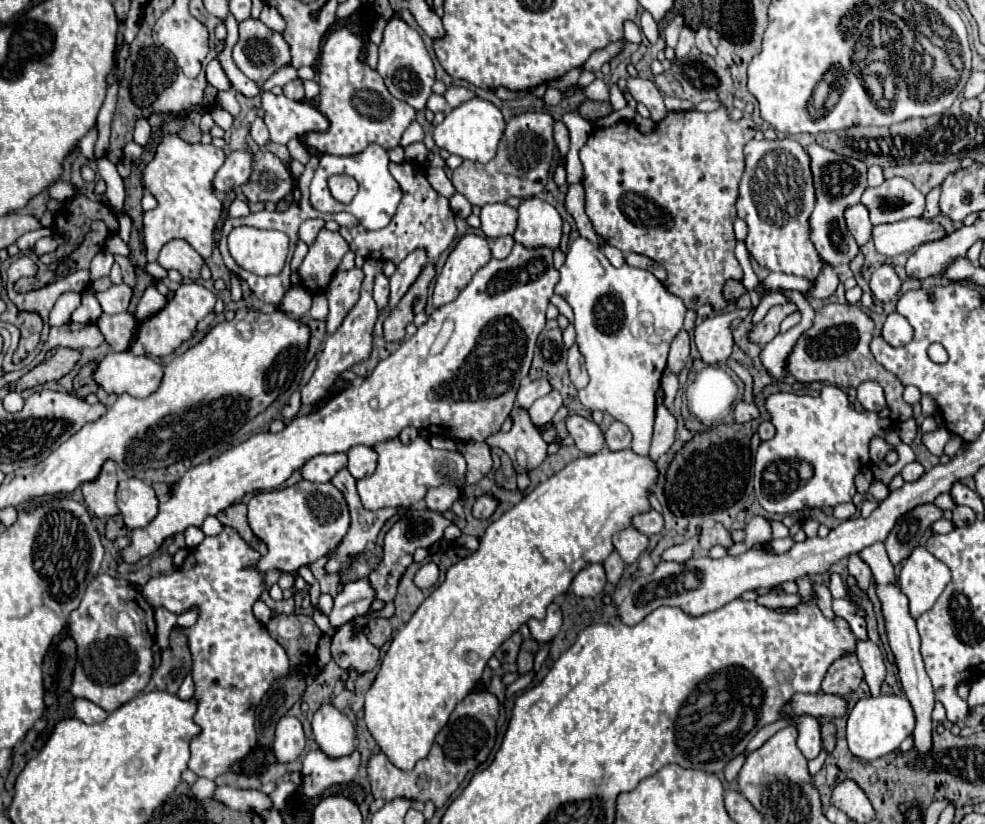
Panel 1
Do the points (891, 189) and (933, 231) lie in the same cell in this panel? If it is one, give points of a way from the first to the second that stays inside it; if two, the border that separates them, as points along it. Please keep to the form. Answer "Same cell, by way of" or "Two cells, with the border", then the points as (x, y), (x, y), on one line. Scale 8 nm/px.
Two cells, with the border (873, 225), (896, 223), (900, 220), (907, 220), (908, 218), (922, 217)

